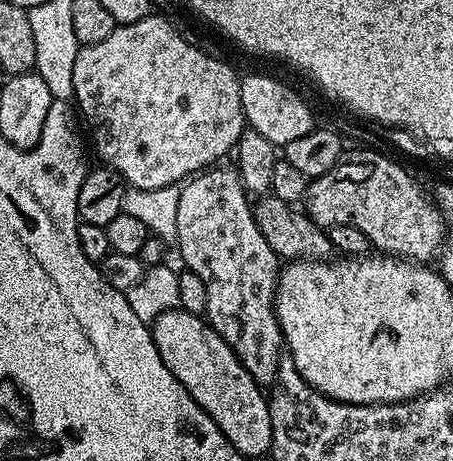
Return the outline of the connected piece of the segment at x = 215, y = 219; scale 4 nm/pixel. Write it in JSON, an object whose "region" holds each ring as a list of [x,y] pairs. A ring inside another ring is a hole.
{"region":[[[220,164],[215,168],[187,179],[179,187],[177,236],[175,245],[184,259],[187,269],[202,278],[206,286],[206,321],[215,328],[218,336],[226,340],[226,344],[238,356],[242,368],[250,372],[250,376],[261,386],[268,388],[275,383],[280,367],[282,339],[280,325],[276,319],[276,280],[278,277],[278,259],[270,244],[266,244],[266,236],[256,223],[253,207],[240,175],[231,165]]]}

